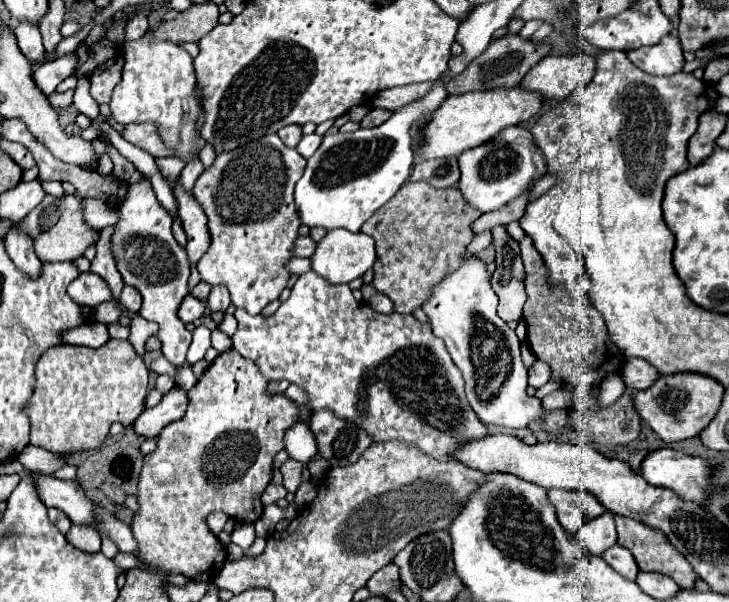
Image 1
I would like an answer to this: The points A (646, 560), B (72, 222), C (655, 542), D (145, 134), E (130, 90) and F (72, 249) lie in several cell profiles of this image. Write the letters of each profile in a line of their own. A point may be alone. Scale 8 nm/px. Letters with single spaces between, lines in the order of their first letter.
A C
B F
D
E

